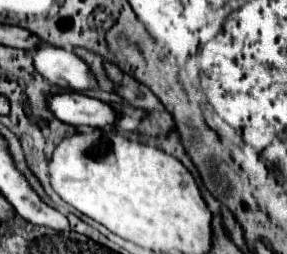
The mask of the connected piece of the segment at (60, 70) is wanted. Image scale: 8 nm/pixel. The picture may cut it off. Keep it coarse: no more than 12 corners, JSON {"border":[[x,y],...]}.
{"border":[[42,43],[34,69],[52,85],[90,87],[88,65],[72,51]]}

